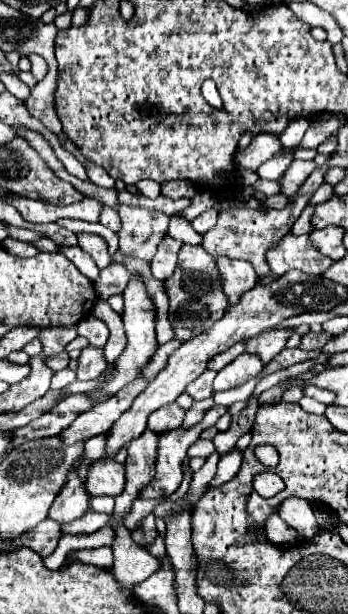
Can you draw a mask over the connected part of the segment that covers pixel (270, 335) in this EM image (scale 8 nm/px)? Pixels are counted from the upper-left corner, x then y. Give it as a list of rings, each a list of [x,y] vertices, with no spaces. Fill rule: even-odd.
[[[303,324],[303,326],[293,328],[293,330],[271,330],[271,332],[263,332],[263,334],[255,336],[255,338],[247,340],[245,342],[245,350],[249,354],[257,354],[263,360],[263,364],[269,364],[285,348],[285,342],[291,336],[291,332],[307,334],[309,326]]]

